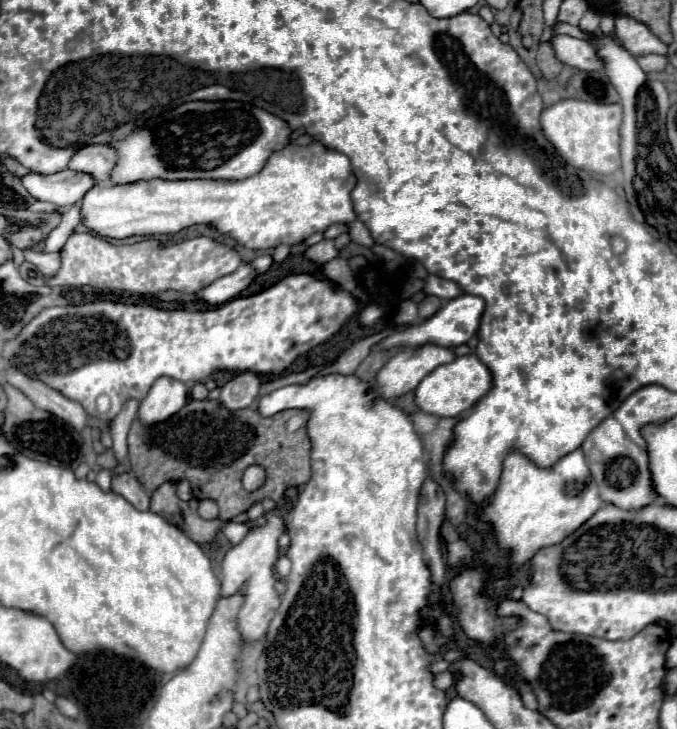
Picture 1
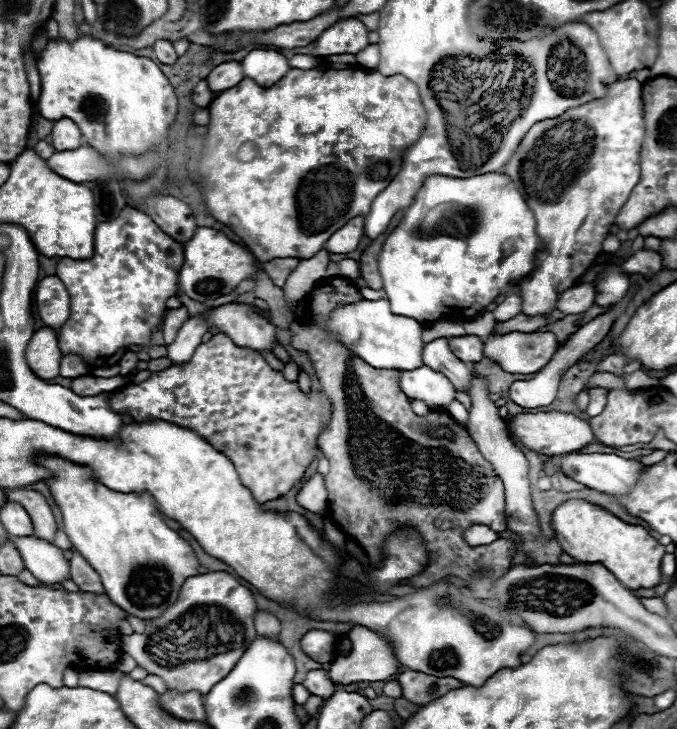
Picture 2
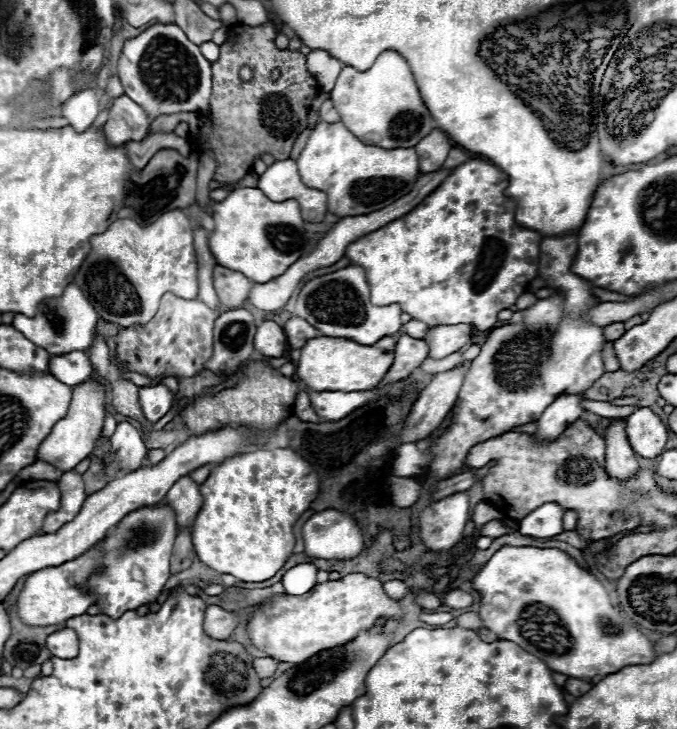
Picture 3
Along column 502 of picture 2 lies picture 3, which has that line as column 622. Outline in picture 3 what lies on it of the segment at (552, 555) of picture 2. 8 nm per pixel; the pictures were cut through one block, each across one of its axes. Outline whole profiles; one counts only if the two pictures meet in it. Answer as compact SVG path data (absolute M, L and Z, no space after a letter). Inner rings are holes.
M616 418L606 430L606 464L604 470L610 478L626 482L638 470L638 460L626 438L626 422Z

